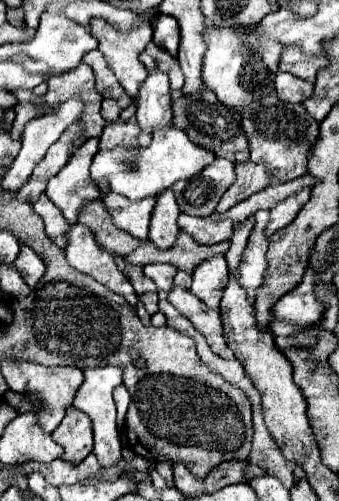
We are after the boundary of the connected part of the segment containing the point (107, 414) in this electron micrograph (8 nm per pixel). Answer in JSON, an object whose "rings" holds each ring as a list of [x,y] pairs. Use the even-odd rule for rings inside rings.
{"rings":[[[103,366],[103,368],[85,368],[83,370],[83,384],[77,390],[77,398],[73,402],[73,406],[85,414],[91,416],[93,422],[93,434],[95,434],[95,448],[93,452],[97,454],[99,462],[105,466],[115,464],[121,458],[121,438],[119,438],[119,430],[117,430],[117,422],[115,422],[115,402],[113,402],[113,390],[123,384],[123,376],[121,376],[121,368],[117,366]]]}

